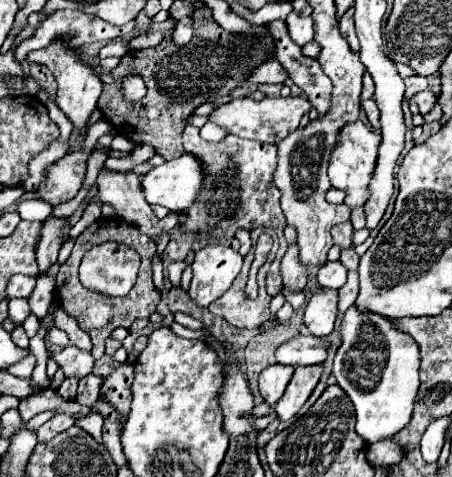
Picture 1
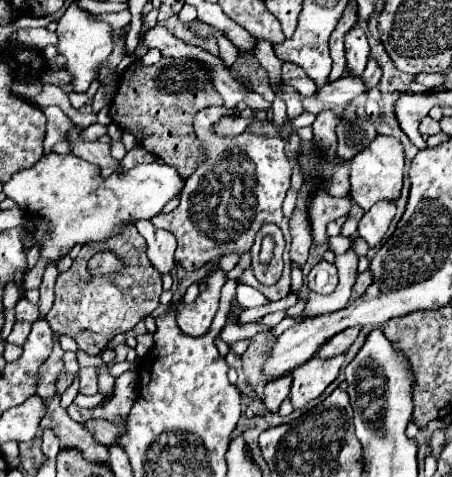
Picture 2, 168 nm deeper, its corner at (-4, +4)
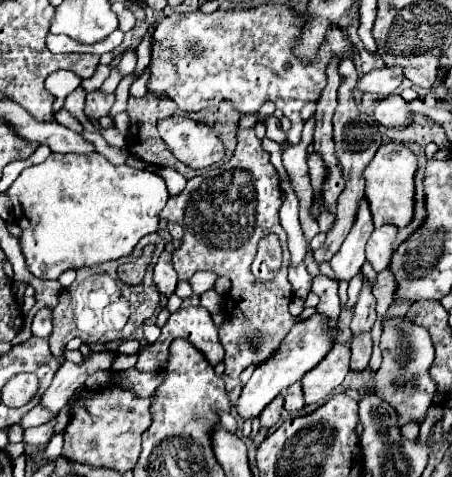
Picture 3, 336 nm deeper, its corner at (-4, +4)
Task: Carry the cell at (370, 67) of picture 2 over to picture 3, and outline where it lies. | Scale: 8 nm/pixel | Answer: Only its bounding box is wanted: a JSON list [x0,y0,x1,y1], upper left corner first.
[360,50,384,72]

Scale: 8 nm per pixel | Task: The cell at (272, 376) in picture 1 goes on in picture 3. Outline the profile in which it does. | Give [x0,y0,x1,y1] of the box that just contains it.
[260,396,284,428]

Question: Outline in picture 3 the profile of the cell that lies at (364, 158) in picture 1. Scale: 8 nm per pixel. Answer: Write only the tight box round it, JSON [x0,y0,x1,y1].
[364,144,418,228]

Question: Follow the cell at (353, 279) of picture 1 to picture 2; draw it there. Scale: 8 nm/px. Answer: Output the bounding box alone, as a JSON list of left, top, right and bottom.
[354,270,372,294]

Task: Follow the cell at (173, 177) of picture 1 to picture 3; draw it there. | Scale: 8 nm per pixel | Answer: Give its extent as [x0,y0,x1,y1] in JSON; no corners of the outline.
[6,152,168,280]

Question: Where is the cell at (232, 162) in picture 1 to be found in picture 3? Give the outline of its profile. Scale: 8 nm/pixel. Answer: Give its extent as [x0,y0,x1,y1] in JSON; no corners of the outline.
[160,128,302,378]

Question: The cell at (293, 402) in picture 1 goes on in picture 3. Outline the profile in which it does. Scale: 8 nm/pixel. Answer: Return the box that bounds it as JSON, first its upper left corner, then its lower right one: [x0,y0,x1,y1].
[302,342,350,404]

